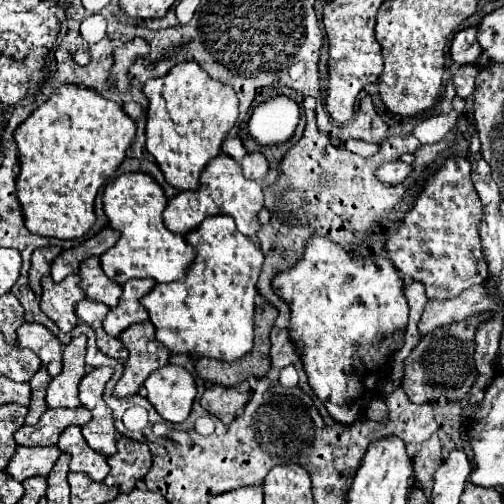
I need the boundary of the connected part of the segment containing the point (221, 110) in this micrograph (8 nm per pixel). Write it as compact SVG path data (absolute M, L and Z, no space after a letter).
M192 61L174 65L164 77L148 79L142 85L142 91L148 97L148 153L156 159L168 185L182 191L196 189L200 173L208 161L220 153L222 139L238 119L236 93L228 85L210 79L206 71Z

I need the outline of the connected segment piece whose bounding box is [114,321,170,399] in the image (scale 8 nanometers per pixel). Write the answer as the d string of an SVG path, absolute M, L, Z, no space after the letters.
M150 321L128 327L120 341L128 349L128 361L124 365L122 379L114 385L114 397L136 395L150 373L168 365L170 351L156 339L154 325Z

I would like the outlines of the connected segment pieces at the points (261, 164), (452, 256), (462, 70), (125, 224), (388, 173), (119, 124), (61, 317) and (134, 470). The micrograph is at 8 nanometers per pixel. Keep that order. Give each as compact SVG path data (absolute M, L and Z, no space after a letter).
M248 153L244 159L242 159L242 163L240 163L240 167L242 167L242 173L248 177L248 179L262 179L266 173L268 173L268 161L266 161L266 157L264 155L260 155L260 153Z
M450 157L444 161L444 165L428 177L424 183L422 193L414 201L414 205L408 209L406 217L400 219L398 227L384 229L384 249L388 257L392 259L394 267L408 279L420 281L424 285L428 299L454 299L464 289L472 285L480 285L488 279L488 263L482 253L482 243L478 235L478 223L482 215L482 203L474 191L472 179L470 179L470 161L464 157Z
M462 65L454 71L452 75L452 83L456 89L456 95L462 99L468 99L474 93L474 85L476 85L476 75L478 69L474 65Z
M124 173L110 181L104 189L104 213L112 229L120 231L120 239L102 257L100 265L108 279L114 283L126 283L134 277L150 277L158 283L176 281L184 275L188 265L194 261L194 249L184 237L174 235L162 223L162 211L166 197L160 185L146 173Z
M390 161L390 163L382 163L376 169L376 177L388 185L398 185L410 175L410 171L412 171L410 165L402 163L402 161Z
M78 85L58 87L50 99L40 105L16 131L14 141L18 147L20 175L16 179L16 193L22 205L26 227L44 237L78 239L84 237L94 225L94 199L98 189L114 175L118 165L126 157L126 149L136 137L136 123L122 111L122 107L110 99L104 99L94 89Z
M44 275L40 283L42 283L42 299L40 299L42 313L48 319L52 319L64 333L70 333L72 327L78 323L74 307L78 301L86 297L78 285L80 277L68 275L64 281L54 283L50 275Z
M120 437L116 441L116 455L108 457L110 465L110 474L103 481L108 486L115 484L120 487L120 493L130 493L152 467L152 455L146 443Z

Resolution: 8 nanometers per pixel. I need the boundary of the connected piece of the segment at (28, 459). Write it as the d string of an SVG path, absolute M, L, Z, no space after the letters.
M18 447L12 455L12 461L8 461L6 473L12 475L16 481L24 481L34 475L48 475L52 471L52 465L56 463L60 455L58 447Z

